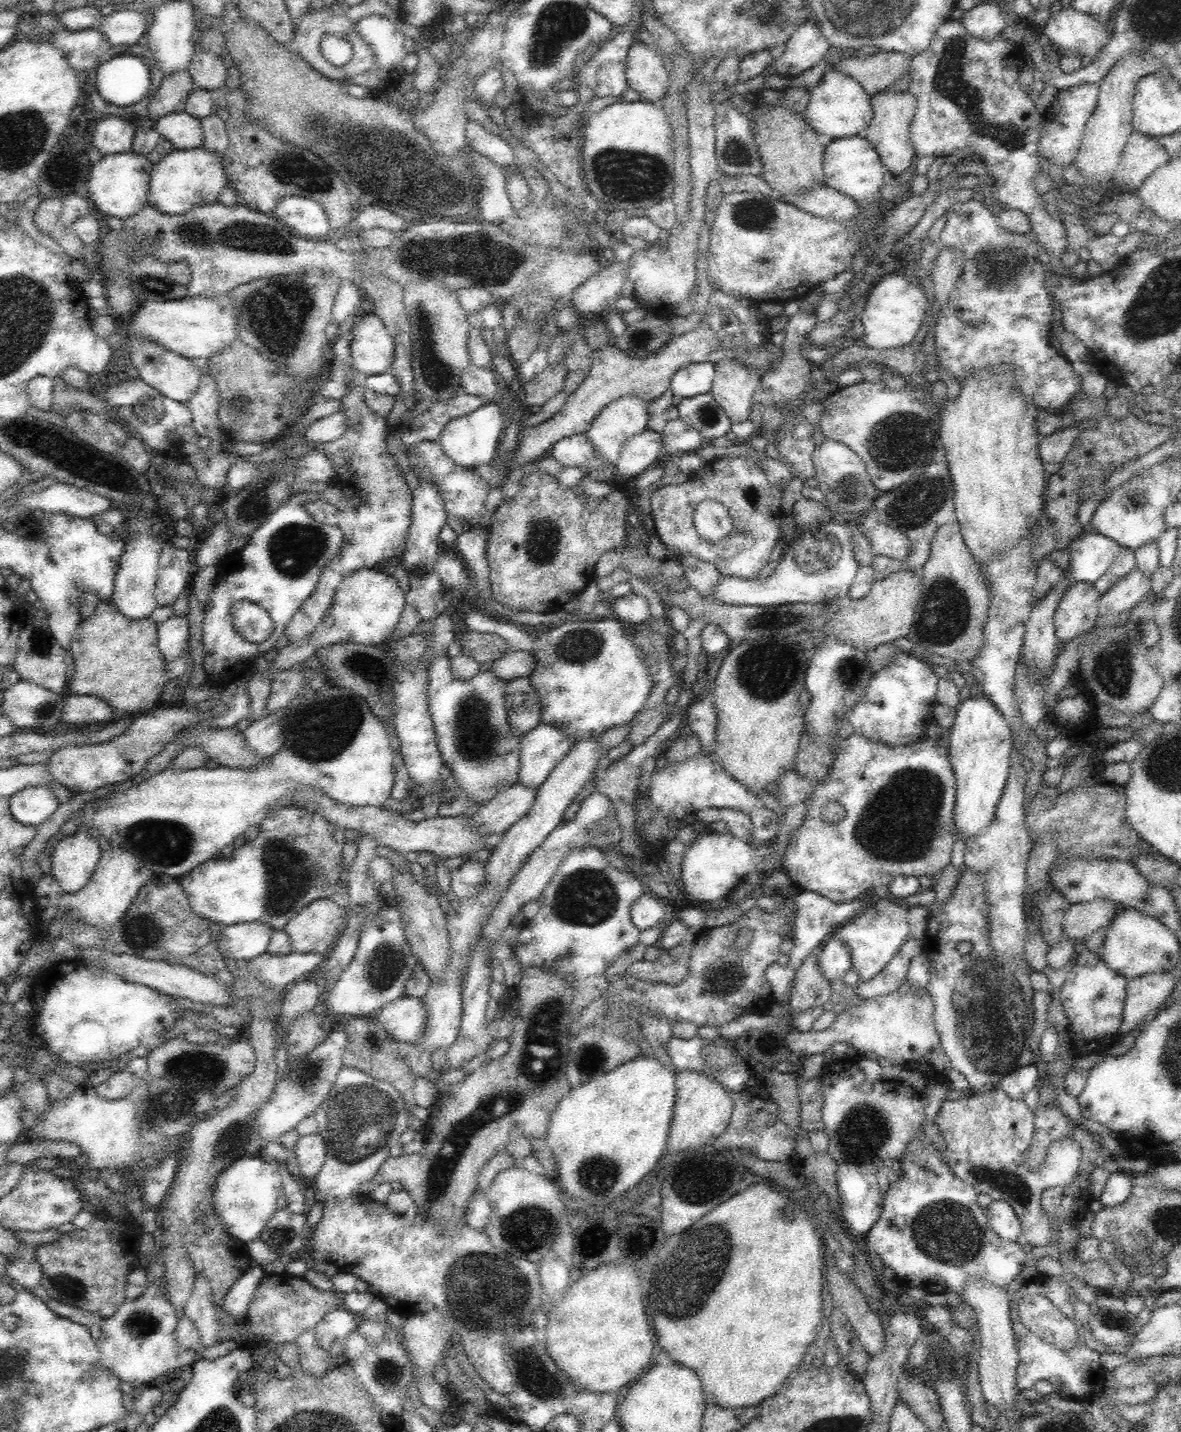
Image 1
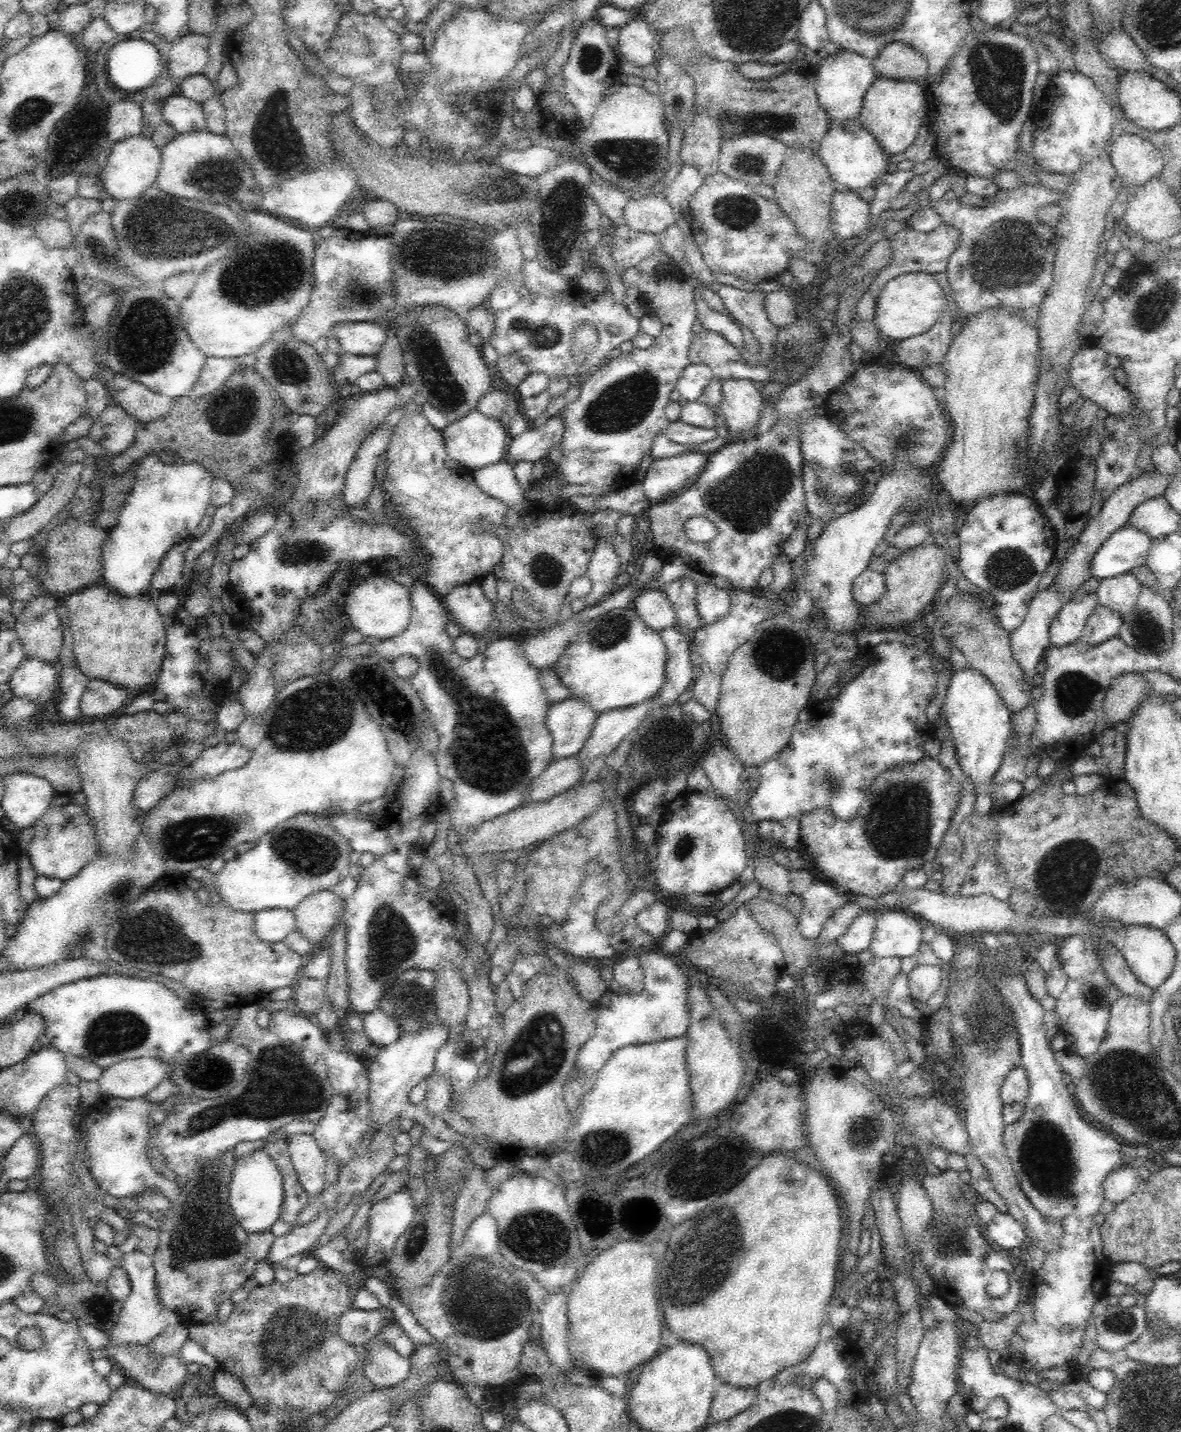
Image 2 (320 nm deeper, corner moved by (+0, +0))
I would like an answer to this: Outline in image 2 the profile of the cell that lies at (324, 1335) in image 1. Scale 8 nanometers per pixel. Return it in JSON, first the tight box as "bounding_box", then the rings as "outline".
{"bounding_box":[337,1306,390,1349],"outline":[[[381,1306],[376,1311],[350,1308],[342,1313],[337,1332],[346,1343],[361,1349],[379,1334],[390,1319],[390,1310],[386,1308],[381,1312]]]}

